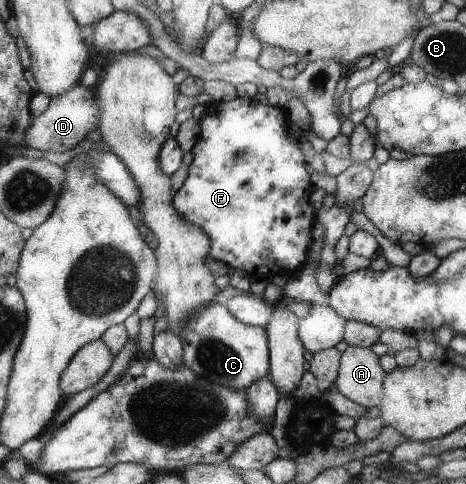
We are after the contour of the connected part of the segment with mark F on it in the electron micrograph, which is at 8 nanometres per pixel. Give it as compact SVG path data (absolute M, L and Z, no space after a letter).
M238 97L230 102L206 105L199 124L200 139L192 150L194 159L188 177L174 196L179 216L201 226L211 238L209 257L228 268L247 272L247 275L255 274L261 268L271 271L274 266L282 270L284 276L292 275L306 267L314 244L311 230L317 222L317 212L309 204L309 196L315 187L307 172L301 138L293 138L289 125L284 108L257 104L249 98Z

